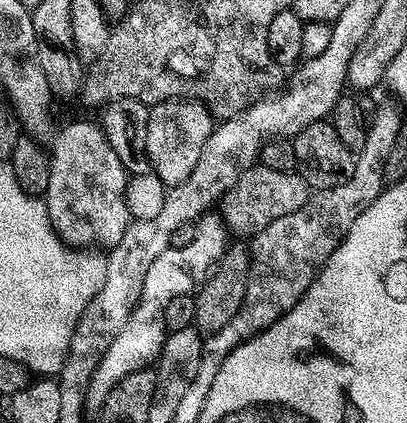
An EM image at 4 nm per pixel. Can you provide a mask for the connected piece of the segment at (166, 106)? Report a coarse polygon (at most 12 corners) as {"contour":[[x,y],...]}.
{"contour":[[203,102],[147,112],[143,152],[165,188],[190,177],[214,130]]}

